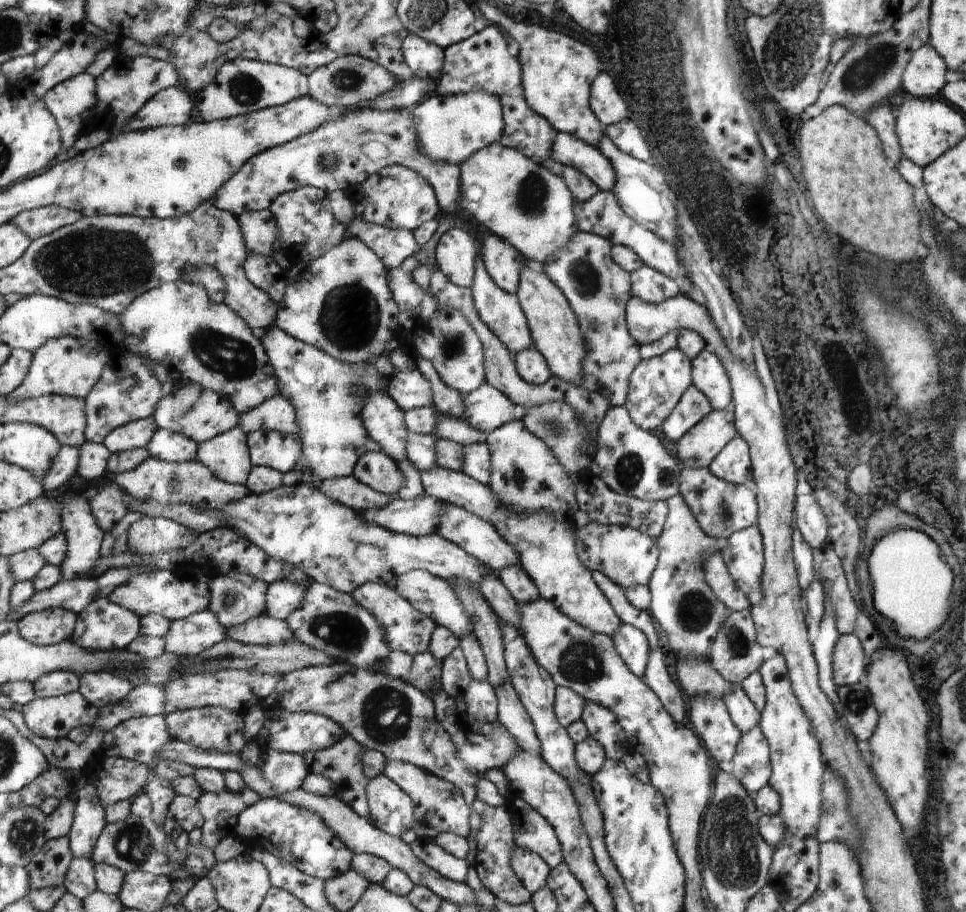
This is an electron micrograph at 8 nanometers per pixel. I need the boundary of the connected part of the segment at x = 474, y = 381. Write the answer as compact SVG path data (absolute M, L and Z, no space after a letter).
M401 267L387 271L389 287L399 308L401 329L410 330L416 352L429 360L437 369L441 379L463 396L477 390L486 382L484 365L484 346L473 326L458 309L442 309L434 302L429 290L421 290L414 282L412 274Z

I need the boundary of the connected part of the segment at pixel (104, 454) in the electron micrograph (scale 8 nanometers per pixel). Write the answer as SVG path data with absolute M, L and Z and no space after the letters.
M85 441L79 447L76 471L88 480L96 480L106 472L111 452L102 444Z

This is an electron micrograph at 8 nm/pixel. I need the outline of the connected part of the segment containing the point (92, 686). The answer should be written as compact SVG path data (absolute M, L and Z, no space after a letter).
M108 671L86 672L79 677L78 691L97 709L120 703L134 688L128 679Z

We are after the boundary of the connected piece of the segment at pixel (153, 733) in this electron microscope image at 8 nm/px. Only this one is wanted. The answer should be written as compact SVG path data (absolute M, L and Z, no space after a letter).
M142 715L106 731L101 750L108 757L132 759L152 768L160 749L170 739L163 715Z

